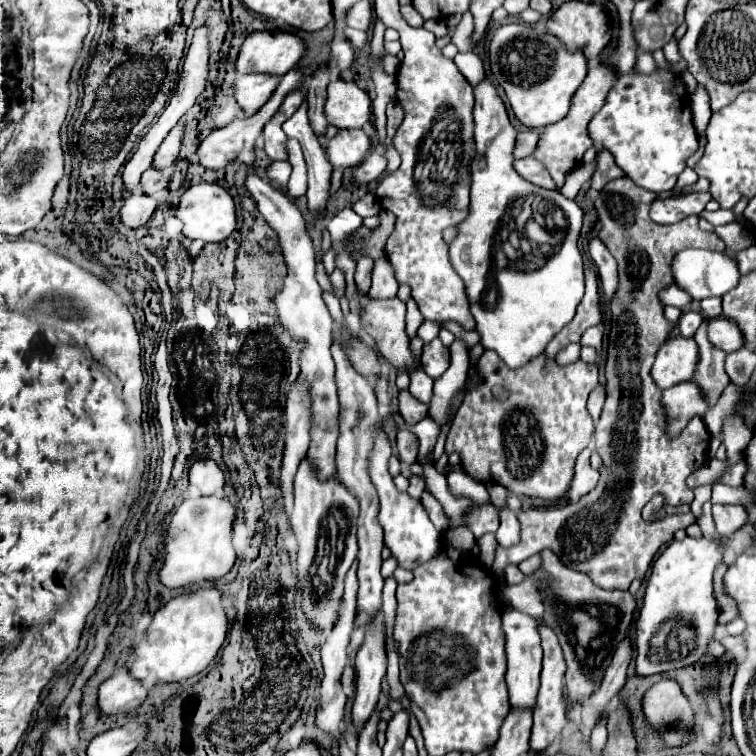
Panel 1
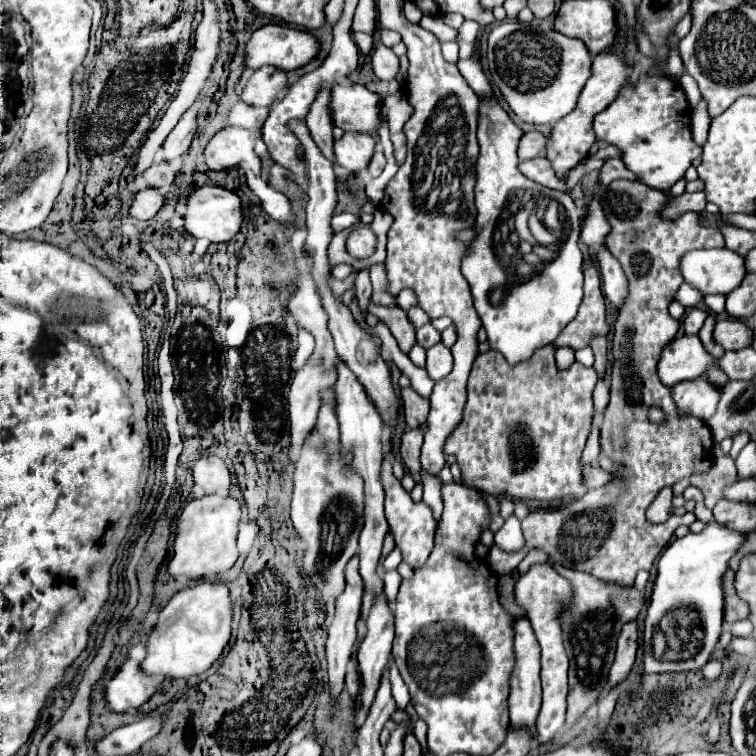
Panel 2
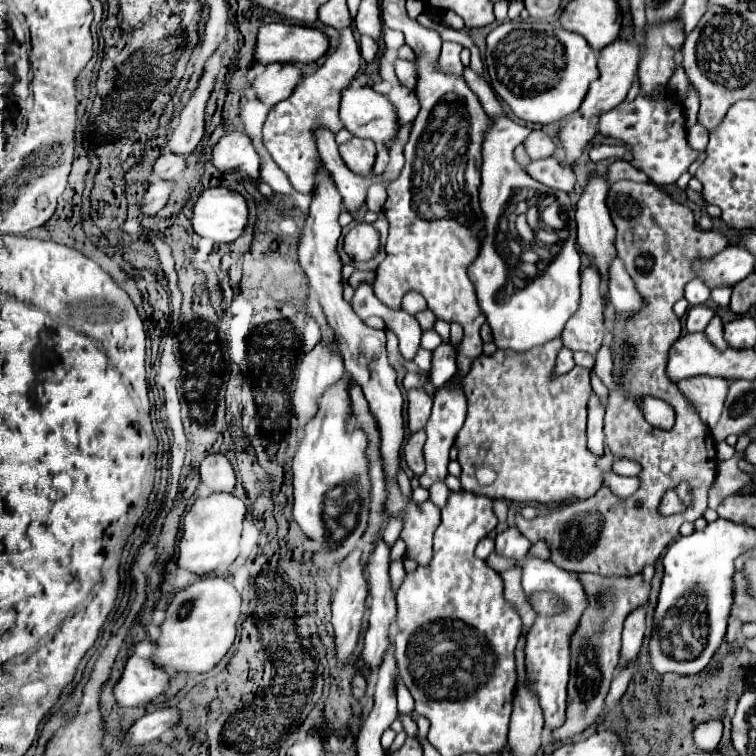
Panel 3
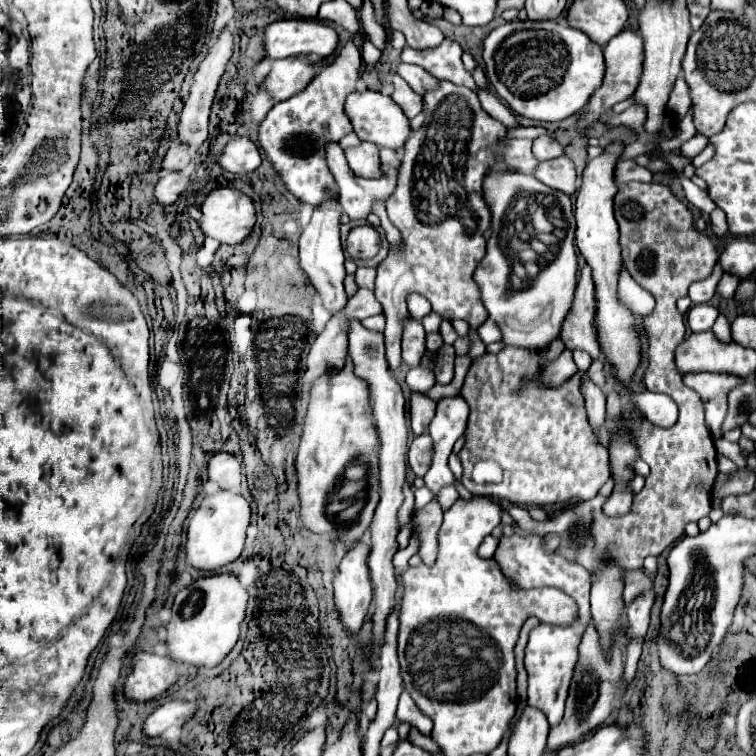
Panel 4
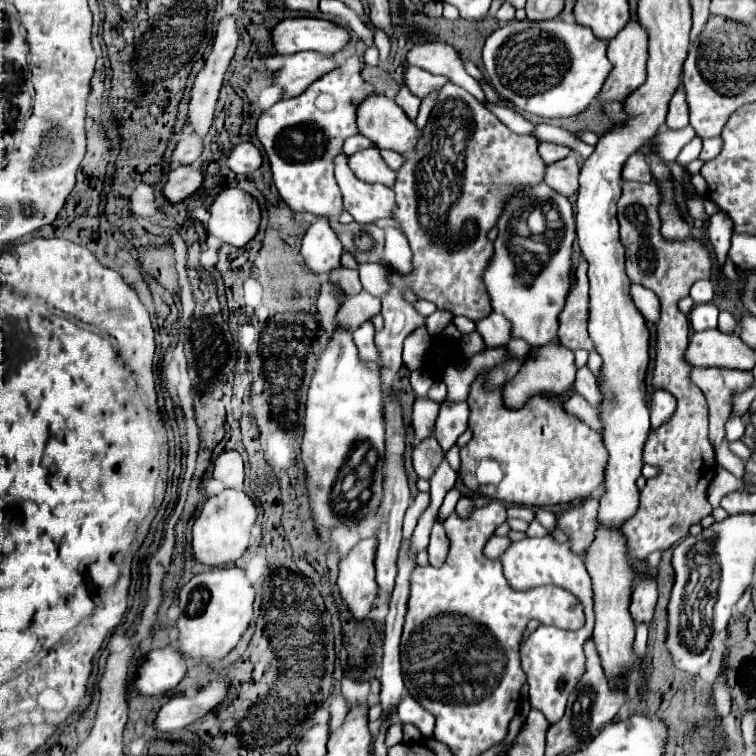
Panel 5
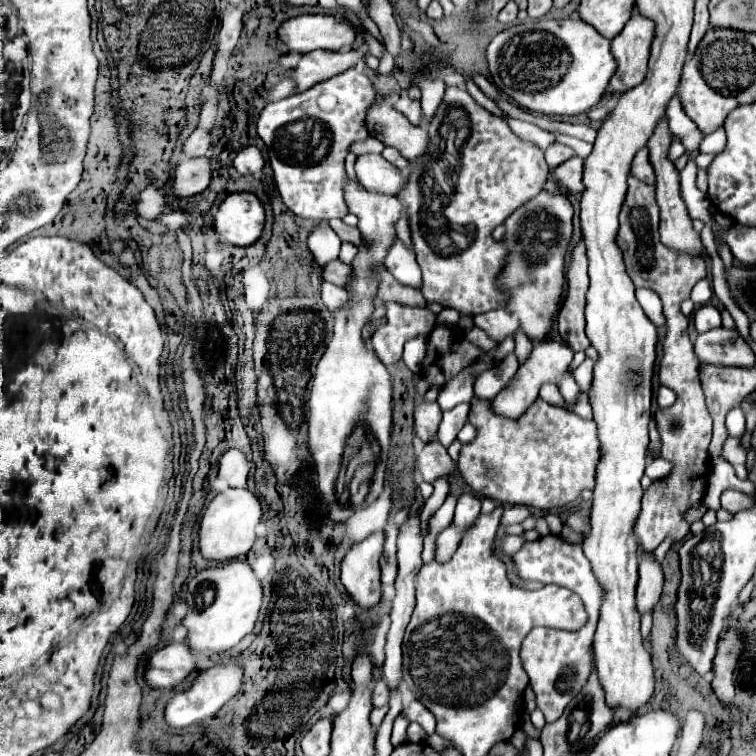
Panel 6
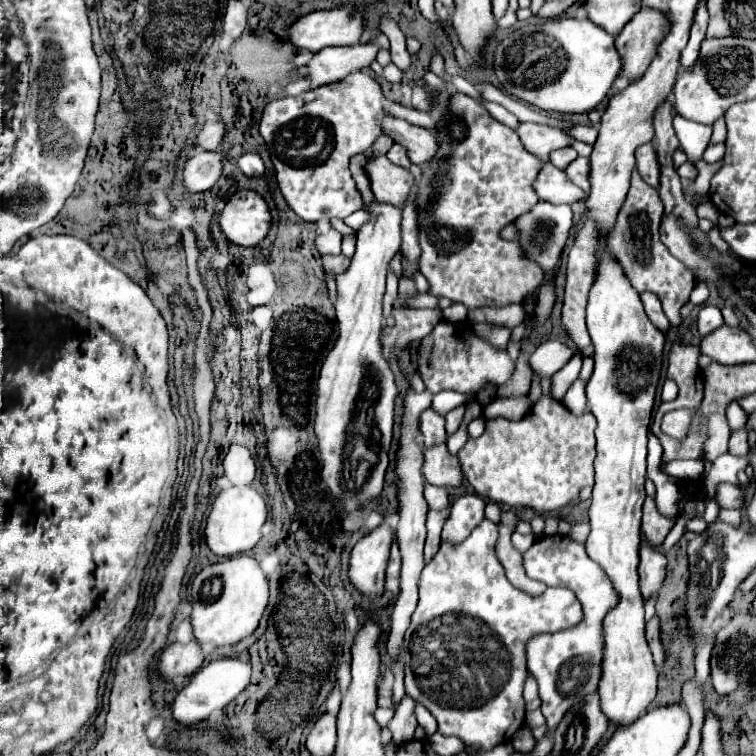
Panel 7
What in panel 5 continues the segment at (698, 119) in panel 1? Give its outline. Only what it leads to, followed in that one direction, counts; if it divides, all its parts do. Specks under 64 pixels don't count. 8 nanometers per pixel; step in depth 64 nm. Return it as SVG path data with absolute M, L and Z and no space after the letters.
M694 138L694 140L692 140L692 142L688 142L688 144L684 146L684 150L678 154L676 164L678 164L678 166L682 166L682 168L686 168L694 158L698 158L700 150L702 150L702 140L700 140L700 138Z

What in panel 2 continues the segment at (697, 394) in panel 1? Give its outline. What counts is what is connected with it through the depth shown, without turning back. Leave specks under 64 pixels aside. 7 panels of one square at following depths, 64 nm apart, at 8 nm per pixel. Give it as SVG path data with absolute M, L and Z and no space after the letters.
M704 378L680 382L674 386L672 392L674 392L674 402L682 414L688 412L704 422L708 422L716 414L722 396L722 388Z

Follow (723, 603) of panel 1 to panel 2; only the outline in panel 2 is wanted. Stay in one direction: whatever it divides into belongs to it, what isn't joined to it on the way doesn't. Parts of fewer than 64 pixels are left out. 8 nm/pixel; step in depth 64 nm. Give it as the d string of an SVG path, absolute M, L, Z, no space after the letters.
M724 586L724 596L726 596L726 622L736 622L748 618L748 604L738 598L734 586Z

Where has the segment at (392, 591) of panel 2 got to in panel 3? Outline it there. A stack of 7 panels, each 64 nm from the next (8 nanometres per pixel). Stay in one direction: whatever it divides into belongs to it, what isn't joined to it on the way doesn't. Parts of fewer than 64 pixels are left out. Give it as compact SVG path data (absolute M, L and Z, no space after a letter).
M402 554L402 558L398 558L398 560L394 560L394 562L390 564L390 578L392 578L394 590L402 584L402 580L404 580L404 576L406 576L406 570L404 570L404 558L406 558L406 554Z

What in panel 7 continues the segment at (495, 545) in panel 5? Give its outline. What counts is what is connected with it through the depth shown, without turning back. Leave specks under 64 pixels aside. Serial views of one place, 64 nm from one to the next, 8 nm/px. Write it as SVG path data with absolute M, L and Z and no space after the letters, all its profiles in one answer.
M518 532L512 534L512 544L514 544L514 548L520 550L520 552L526 552L526 550L534 544L534 540L536 540L534 534L518 534Z

